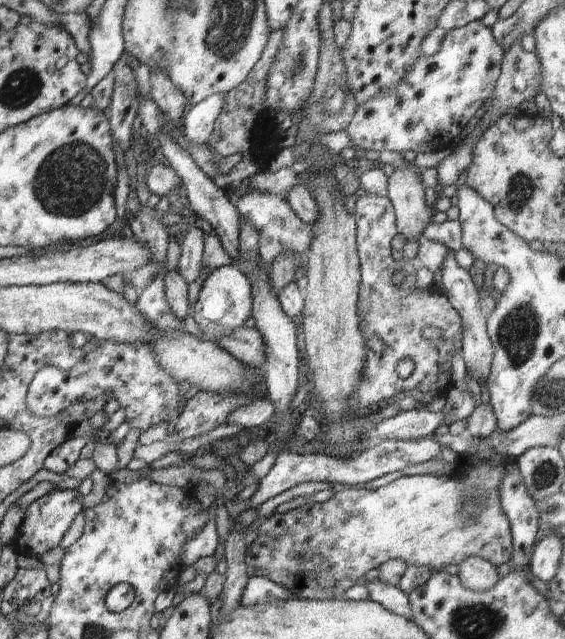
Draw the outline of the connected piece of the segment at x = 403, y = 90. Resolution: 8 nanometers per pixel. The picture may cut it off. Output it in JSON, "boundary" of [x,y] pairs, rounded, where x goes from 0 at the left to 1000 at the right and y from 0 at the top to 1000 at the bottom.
{"boundary":[[[837,33],[821,42],[798,45],[791,49],[779,78],[761,89],[743,88],[733,105],[696,141],[681,150],[664,150],[635,164],[611,203],[619,218],[648,236],[733,236],[740,241],[789,230],[802,232],[807,216],[828,199],[832,186],[839,185],[842,174],[871,149],[887,116],[890,86],[892,80],[874,61],[869,45],[851,33]]]}

